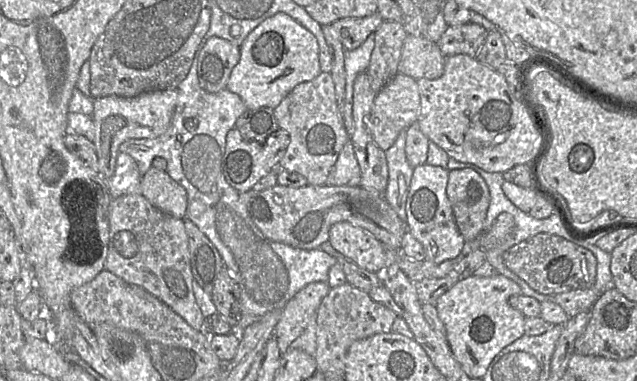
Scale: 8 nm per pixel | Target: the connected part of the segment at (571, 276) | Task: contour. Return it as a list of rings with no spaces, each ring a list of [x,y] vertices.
[[[539,233],[503,254],[506,267],[530,288],[543,295],[593,288],[597,274],[597,258],[590,250],[558,235]]]

